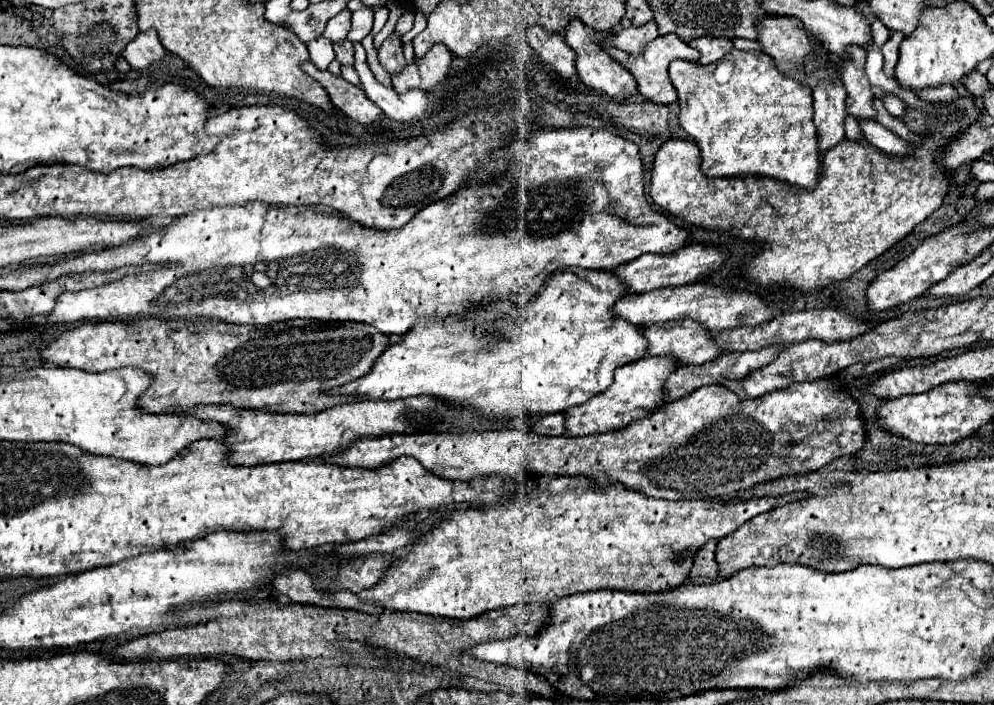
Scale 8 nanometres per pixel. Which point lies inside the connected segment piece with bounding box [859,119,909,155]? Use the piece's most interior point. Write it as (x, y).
(881, 137)

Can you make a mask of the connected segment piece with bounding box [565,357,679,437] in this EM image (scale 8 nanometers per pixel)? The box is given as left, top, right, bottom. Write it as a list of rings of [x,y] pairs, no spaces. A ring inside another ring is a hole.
[[[643,357],[635,363],[615,369],[615,381],[603,393],[565,411],[567,435],[577,437],[577,435],[587,435],[587,431],[589,433],[617,431],[617,429],[623,429],[627,423],[633,423],[651,415],[655,409],[665,405],[663,385],[667,377],[675,373],[675,369],[679,369],[679,365],[675,365],[671,357]]]

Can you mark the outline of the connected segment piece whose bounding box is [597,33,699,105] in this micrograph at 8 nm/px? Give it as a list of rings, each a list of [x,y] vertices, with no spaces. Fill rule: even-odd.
[[[597,33],[597,41],[601,45],[601,49],[605,49],[613,59],[617,59],[637,81],[637,87],[639,87],[639,93],[645,95],[649,101],[655,101],[655,103],[665,103],[665,105],[671,105],[677,101],[677,93],[675,93],[675,87],[671,85],[671,79],[669,79],[669,73],[667,73],[667,67],[673,59],[687,59],[687,61],[699,61],[699,53],[689,47],[683,39],[675,37],[675,33],[669,33],[669,35],[659,35],[655,37],[653,41],[649,41],[649,45],[645,45],[643,53],[639,55],[629,55],[629,53],[623,53],[621,49],[615,49],[611,45],[605,45],[603,41],[609,37],[611,33]]]

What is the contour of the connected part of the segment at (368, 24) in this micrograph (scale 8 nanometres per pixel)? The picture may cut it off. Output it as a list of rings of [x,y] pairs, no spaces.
[[[361,7],[353,13],[353,19],[351,19],[353,27],[347,35],[349,41],[361,41],[373,27],[373,11],[369,7]]]

